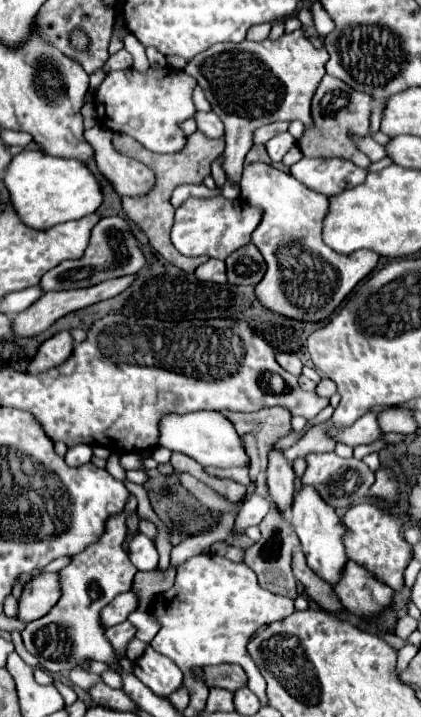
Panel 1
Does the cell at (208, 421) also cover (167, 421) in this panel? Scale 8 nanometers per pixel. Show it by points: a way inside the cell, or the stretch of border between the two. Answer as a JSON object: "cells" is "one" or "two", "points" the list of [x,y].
{"cells":"one","points":[[188,425]]}

